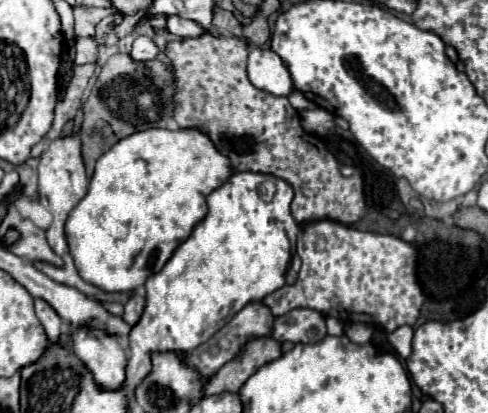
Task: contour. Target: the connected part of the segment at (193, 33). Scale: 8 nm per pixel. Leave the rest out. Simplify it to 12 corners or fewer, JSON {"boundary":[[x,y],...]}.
{"boundary":[[168,16],[168,32],[200,38],[204,28],[194,20]]}

